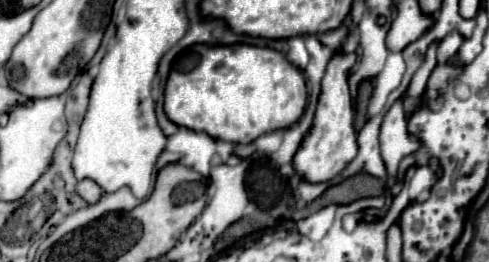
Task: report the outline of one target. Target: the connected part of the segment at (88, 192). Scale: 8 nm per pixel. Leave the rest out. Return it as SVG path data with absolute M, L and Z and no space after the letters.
M82 179L76 185L76 193L86 201L86 203L96 203L100 199L102 189L92 181L92 179Z

